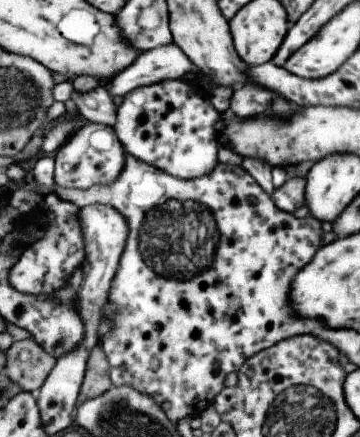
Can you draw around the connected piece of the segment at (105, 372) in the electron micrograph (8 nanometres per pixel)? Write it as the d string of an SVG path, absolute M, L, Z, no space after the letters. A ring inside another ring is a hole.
M98 343L98 345L92 349L87 359L87 368L76 408L80 407L80 403L84 403L87 399L94 399L97 398L98 395L104 395L112 386L110 363L108 363L106 353L102 351L102 345Z

